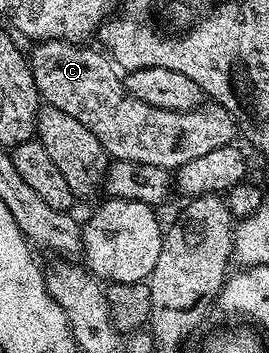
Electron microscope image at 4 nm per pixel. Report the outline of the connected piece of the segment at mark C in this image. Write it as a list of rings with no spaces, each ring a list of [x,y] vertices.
[[[43,39],[33,44],[28,58],[30,61],[30,68],[32,69],[32,77],[36,81],[36,89],[43,104],[62,109],[64,113],[68,113],[68,117],[76,117],[76,121],[80,121],[80,125],[84,125],[84,129],[88,129],[88,133],[92,133],[92,137],[96,137],[96,141],[100,141],[103,152],[111,160],[123,159],[124,161],[132,161],[140,165],[156,165],[157,167],[164,167],[167,169],[177,169],[193,161],[196,157],[201,157],[214,149],[220,149],[221,146],[228,146],[233,144],[236,139],[236,124],[234,119],[229,115],[223,107],[218,106],[217,103],[210,101],[205,104],[205,107],[198,108],[196,111],[173,111],[172,109],[156,109],[156,105],[148,105],[144,101],[137,99],[135,95],[131,95],[125,89],[114,91],[114,71],[116,72],[115,64],[112,62],[109,55],[103,53],[101,50],[93,51],[90,47],[82,47],[86,45],[79,45],[74,41],[67,41],[65,39]]]

